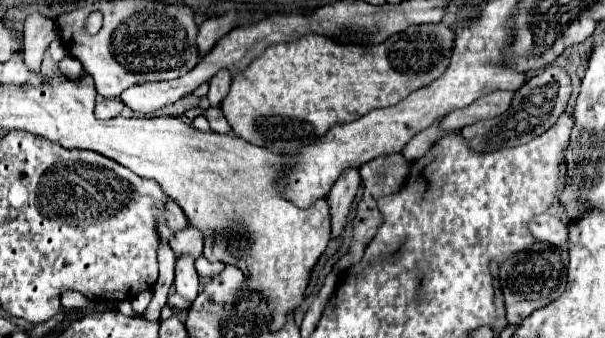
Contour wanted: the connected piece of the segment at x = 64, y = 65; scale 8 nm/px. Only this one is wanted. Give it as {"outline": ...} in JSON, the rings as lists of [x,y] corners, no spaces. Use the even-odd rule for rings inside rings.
{"outline":[[[66,54],[60,62],[58,62],[58,68],[60,68],[60,72],[62,74],[66,74],[68,78],[74,78],[74,80],[78,80],[78,78],[82,78],[82,68],[80,68],[80,60],[76,60],[76,58],[72,58],[70,54]]]}

